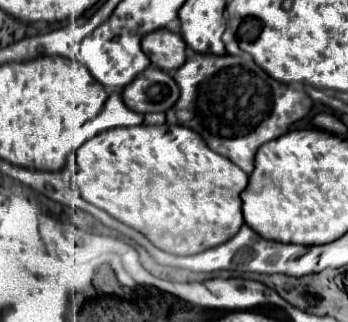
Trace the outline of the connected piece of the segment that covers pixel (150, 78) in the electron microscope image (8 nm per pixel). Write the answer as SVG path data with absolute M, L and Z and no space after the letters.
M150 65L132 83L122 89L122 101L142 115L168 111L178 101L180 89L176 81L162 69Z

